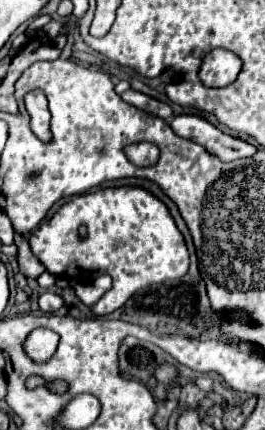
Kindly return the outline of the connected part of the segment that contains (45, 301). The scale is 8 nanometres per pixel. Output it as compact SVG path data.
M47 292L47 294L43 294L43 296L39 298L39 308L41 308L41 312L45 312L45 314L51 314L51 312L59 310L61 306L63 306L63 300L61 300L61 296L57 296L57 294Z

